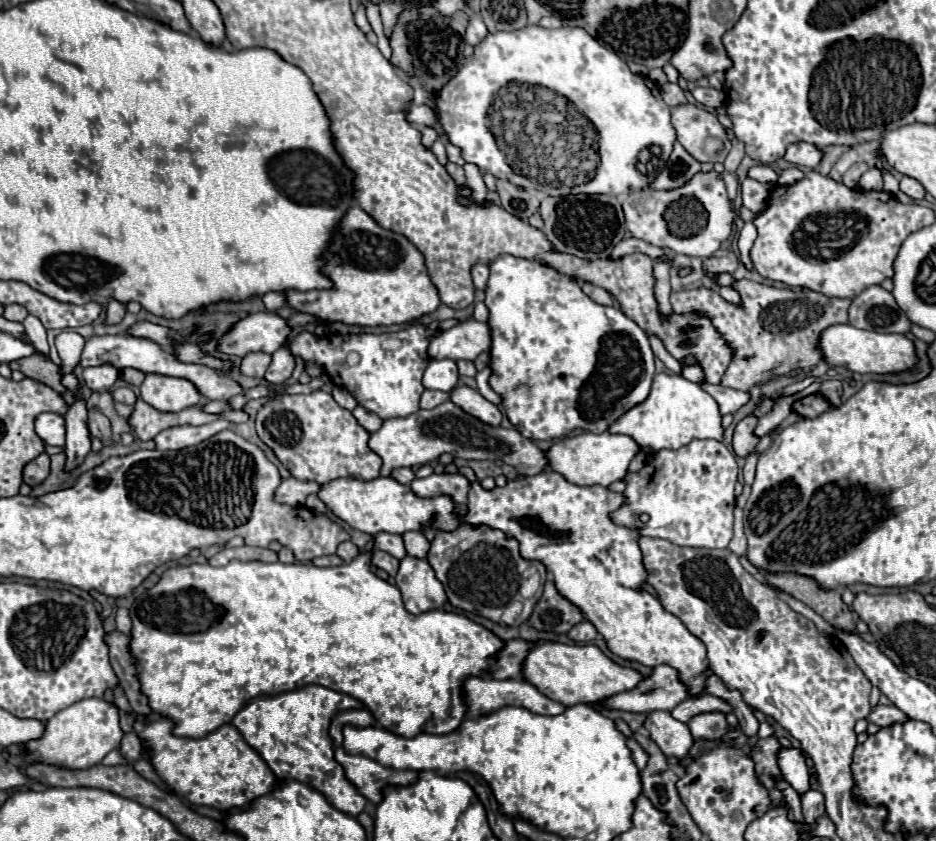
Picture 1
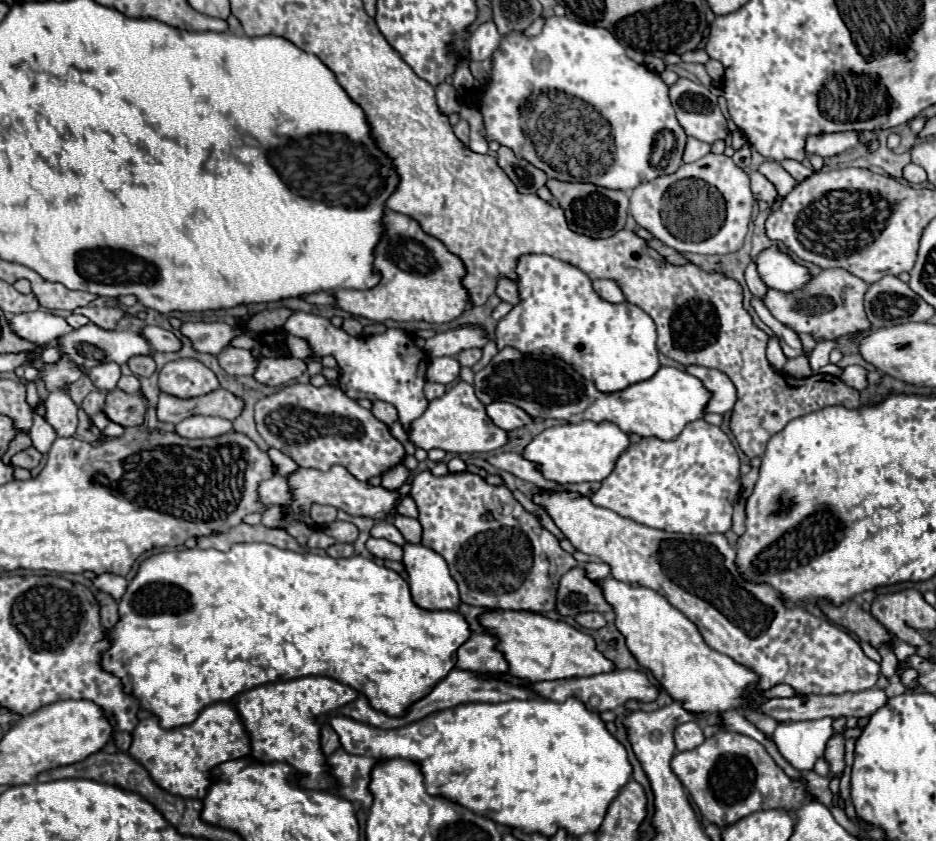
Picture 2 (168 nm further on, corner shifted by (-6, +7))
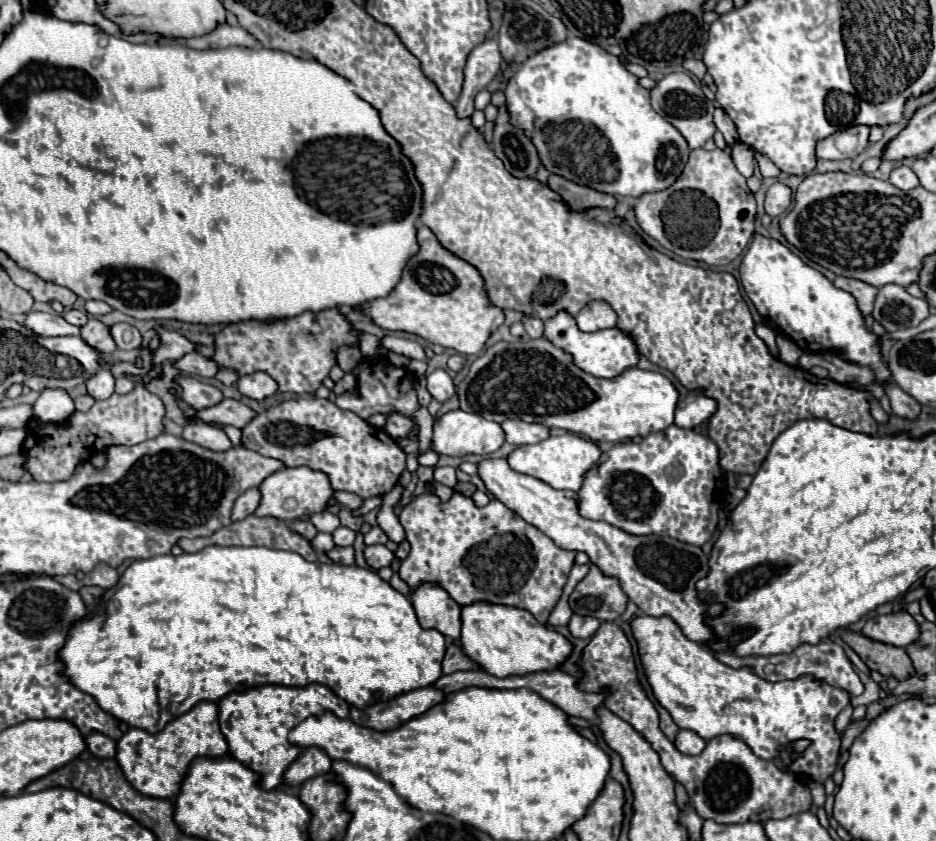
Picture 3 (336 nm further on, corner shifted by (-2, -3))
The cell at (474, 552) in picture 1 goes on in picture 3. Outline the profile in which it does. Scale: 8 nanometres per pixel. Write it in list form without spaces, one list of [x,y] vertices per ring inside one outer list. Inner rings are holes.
[[[425,492],[401,510],[399,520],[411,544],[409,556],[401,562],[399,568],[401,580],[407,582],[411,588],[417,588],[425,582],[439,584],[461,606],[479,600],[517,606],[529,610],[543,624],[559,602],[569,570],[575,564],[577,552],[561,550],[547,534],[527,524],[521,516],[513,514],[513,510],[509,510],[495,498],[485,508],[477,508],[471,498],[459,492],[455,492],[449,502],[441,502],[435,494]]]

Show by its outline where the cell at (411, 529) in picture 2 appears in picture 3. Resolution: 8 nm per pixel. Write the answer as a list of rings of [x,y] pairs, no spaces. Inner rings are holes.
[[[397,484],[391,492],[387,492],[383,496],[383,502],[381,502],[381,508],[377,514],[377,526],[397,544],[405,538],[405,530],[395,512],[395,504],[401,500],[401,494],[403,494],[403,486]]]

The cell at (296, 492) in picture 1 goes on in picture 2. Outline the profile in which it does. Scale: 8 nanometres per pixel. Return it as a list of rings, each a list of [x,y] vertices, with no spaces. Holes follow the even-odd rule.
[[[275,474],[273,478],[259,484],[259,494],[263,504],[277,504],[277,506],[289,506],[293,502],[293,488],[289,486],[287,478],[281,474]]]

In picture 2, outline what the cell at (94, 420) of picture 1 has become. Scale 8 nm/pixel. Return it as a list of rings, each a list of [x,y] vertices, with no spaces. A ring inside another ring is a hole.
[[[91,392],[85,400],[83,400],[83,410],[87,412],[87,416],[95,416],[99,412],[103,412],[105,406],[105,394],[103,392]]]

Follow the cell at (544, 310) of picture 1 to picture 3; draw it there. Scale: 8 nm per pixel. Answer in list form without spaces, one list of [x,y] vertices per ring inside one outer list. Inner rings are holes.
[[[559,312],[555,318],[545,322],[545,338],[551,340],[555,346],[563,348],[565,352],[573,354],[573,360],[581,370],[585,370],[593,376],[599,376],[599,378],[615,378],[625,368],[637,366],[637,358],[639,358],[637,346],[627,334],[623,334],[617,328],[599,330],[599,332],[591,332],[591,334],[581,332],[575,324],[575,318],[565,312]]]

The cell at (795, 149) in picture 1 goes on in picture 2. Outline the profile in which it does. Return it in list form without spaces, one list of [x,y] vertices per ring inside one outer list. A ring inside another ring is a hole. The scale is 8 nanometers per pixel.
[[[839,132],[839,134],[817,134],[809,136],[805,140],[805,152],[817,154],[821,158],[825,156],[837,156],[857,144],[857,134],[855,132]]]

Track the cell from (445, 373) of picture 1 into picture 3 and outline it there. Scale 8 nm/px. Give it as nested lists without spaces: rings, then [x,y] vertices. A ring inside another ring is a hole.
[[[435,370],[427,376],[427,390],[437,402],[445,402],[455,394],[453,380],[445,370]]]

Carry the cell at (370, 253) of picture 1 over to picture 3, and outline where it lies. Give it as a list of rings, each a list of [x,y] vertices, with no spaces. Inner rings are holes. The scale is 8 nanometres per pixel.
[[[417,224],[417,228],[419,228],[417,240],[419,240],[421,250],[405,266],[401,282],[395,286],[395,290],[389,296],[361,304],[361,308],[373,318],[373,322],[377,326],[381,326],[385,330],[411,332],[411,334],[425,338],[427,342],[433,342],[433,344],[439,344],[445,348],[453,348],[459,354],[479,354],[483,350],[487,338],[505,322],[505,314],[501,308],[497,308],[489,302],[485,282],[475,266],[457,258],[449,250],[445,250],[441,246],[441,242],[437,240],[437,236],[425,224]]]

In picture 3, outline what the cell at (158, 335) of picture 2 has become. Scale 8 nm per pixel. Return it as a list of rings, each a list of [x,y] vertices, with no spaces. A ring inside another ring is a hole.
[[[113,324],[109,328],[117,348],[121,350],[133,350],[133,348],[139,348],[141,346],[141,332],[131,326],[131,324]]]

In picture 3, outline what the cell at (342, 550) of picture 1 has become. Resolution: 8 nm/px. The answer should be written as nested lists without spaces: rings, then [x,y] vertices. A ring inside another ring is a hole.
[[[339,526],[335,532],[333,532],[333,542],[337,546],[351,546],[353,540],[355,540],[357,532],[351,530],[351,528],[345,528],[345,526]]]

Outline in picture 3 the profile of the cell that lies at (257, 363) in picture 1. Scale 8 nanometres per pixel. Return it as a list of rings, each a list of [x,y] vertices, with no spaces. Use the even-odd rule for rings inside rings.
[[[193,352],[193,354],[185,354],[185,358],[175,360],[173,366],[175,366],[177,370],[181,370],[183,374],[187,374],[187,376],[195,376],[195,378],[197,378],[197,376],[213,378],[215,372],[219,370],[217,364],[215,364],[211,358],[205,358],[205,356],[201,356],[201,354],[197,354],[197,352]]]

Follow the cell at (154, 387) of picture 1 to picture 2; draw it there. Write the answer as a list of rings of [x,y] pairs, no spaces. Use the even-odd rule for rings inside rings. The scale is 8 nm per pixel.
[[[175,360],[161,368],[159,388],[177,398],[195,398],[217,390],[219,382],[199,360]]]

